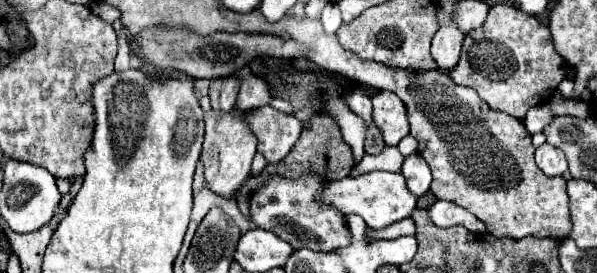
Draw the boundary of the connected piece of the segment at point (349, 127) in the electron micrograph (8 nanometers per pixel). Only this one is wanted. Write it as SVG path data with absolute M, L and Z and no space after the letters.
M340 99L330 103L330 113L334 115L336 123L340 125L344 139L352 139L352 151L354 151L354 159L356 163L360 161L360 157L364 155L364 137L366 137L366 123L352 113Z

